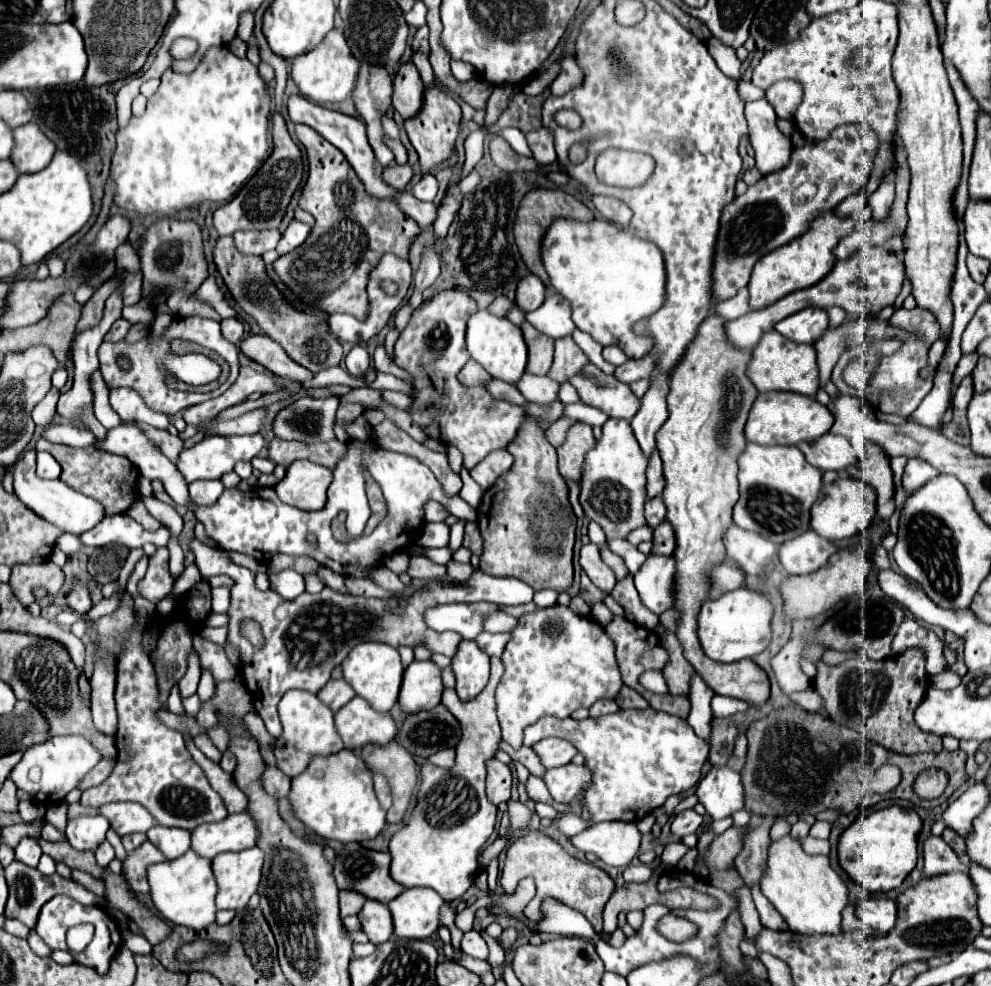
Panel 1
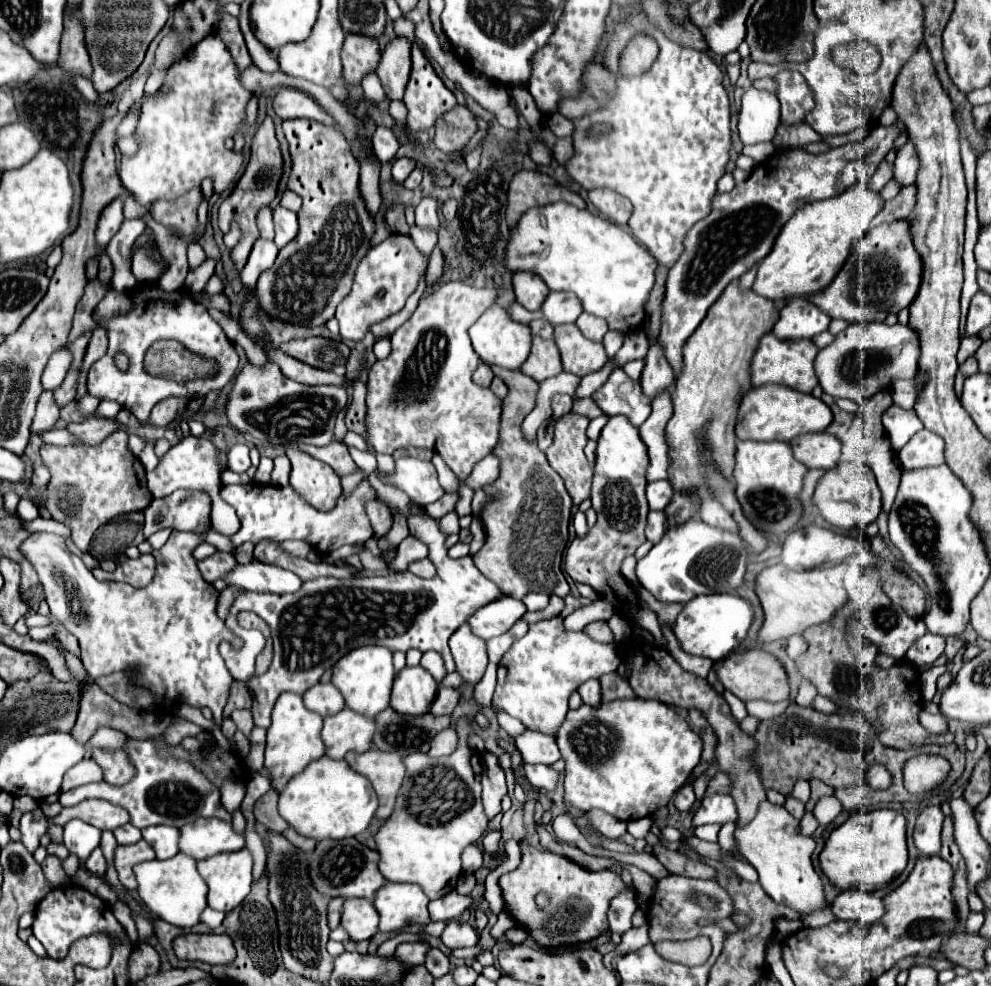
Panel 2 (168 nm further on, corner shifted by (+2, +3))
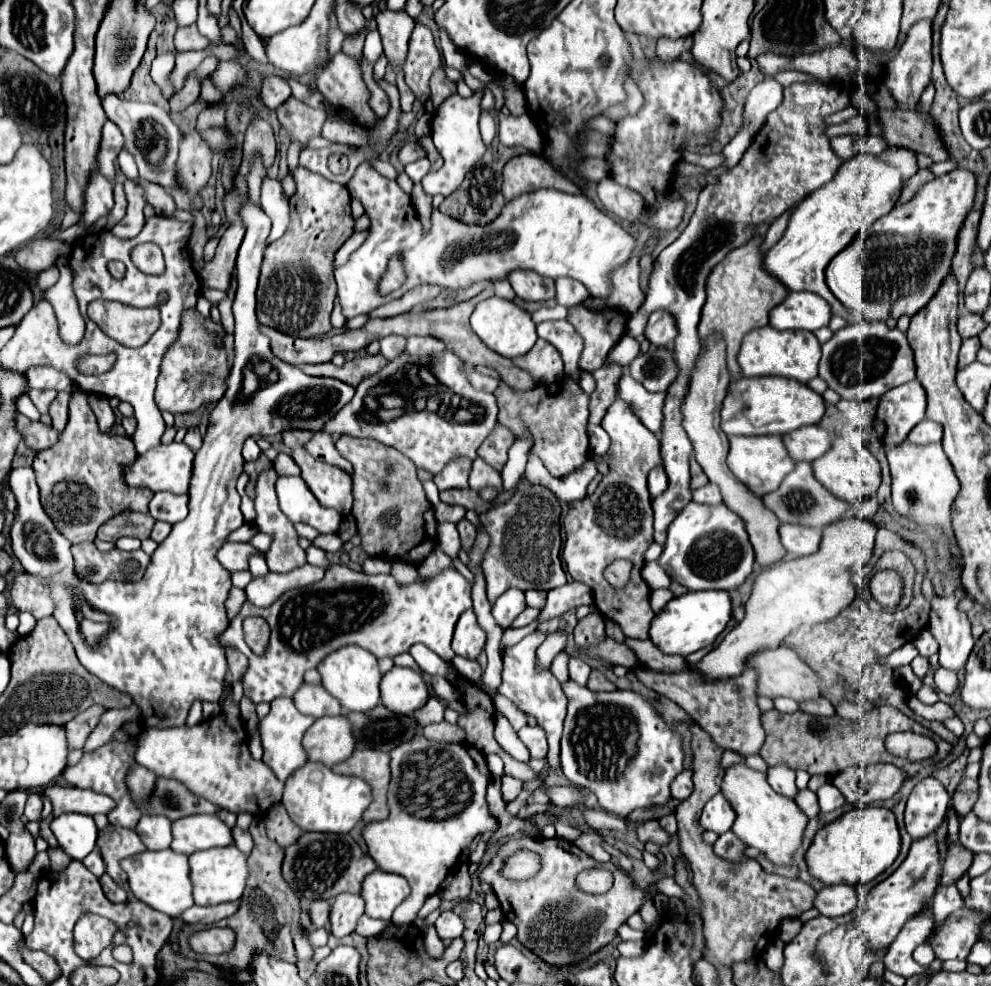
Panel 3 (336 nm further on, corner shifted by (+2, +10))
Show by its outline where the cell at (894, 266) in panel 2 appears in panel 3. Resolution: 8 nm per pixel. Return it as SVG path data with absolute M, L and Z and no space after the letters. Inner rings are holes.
M963 168L937 176L925 184L907 204L895 206L887 216L865 228L839 252L827 268L827 284L833 296L865 320L885 322L899 302L899 316L913 316L931 300L939 280L951 270L955 238L975 198L975 176Z

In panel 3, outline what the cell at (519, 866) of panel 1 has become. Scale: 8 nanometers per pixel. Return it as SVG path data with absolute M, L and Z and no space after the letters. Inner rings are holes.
M519 838L501 846L497 856L483 868L479 874L481 882L487 882L499 898L501 912L505 920L517 926L517 938L523 946L533 950L539 958L553 966L575 964L585 960L589 954L597 952L605 944L609 944L619 924L623 924L631 914L639 912L639 908L647 900L647 892L639 888L627 872L623 872L617 864L595 862L583 850L579 850L573 842L563 838ZM519 850L531 850L541 856L541 870L529 880L509 880L503 876L503 866L509 856ZM587 868L603 868L609 870L615 878L613 888L605 894L587 894L577 886L579 872Z

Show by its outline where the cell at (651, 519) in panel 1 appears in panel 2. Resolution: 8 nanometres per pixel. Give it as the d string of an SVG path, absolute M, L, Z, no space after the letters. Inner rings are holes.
M667 479L647 485L647 501L653 511L661 511L663 507L667 507L667 503L671 503L671 497L673 497L673 491Z

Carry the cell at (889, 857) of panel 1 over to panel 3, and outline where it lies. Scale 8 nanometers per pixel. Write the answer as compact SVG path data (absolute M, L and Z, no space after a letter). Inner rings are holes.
M855 808L839 820L823 826L807 850L809 872L823 884L867 884L885 872L901 850L895 814L889 808Z

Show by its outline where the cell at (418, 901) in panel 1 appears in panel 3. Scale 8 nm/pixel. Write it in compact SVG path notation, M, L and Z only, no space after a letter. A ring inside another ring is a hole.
M377 870L363 882L361 896L365 900L365 914L379 920L391 920L393 910L409 894L409 882L403 876Z

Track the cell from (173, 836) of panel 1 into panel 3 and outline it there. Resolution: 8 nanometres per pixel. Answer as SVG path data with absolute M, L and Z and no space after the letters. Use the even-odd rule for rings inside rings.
M143 816L135 832L147 850L165 850L171 846L171 820L167 816Z

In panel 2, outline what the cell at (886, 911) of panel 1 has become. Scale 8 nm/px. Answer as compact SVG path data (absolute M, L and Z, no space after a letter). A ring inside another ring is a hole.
M849 889L839 893L831 911L841 921L857 921L857 923L875 923L883 915L883 901L875 893L867 893L861 889Z

